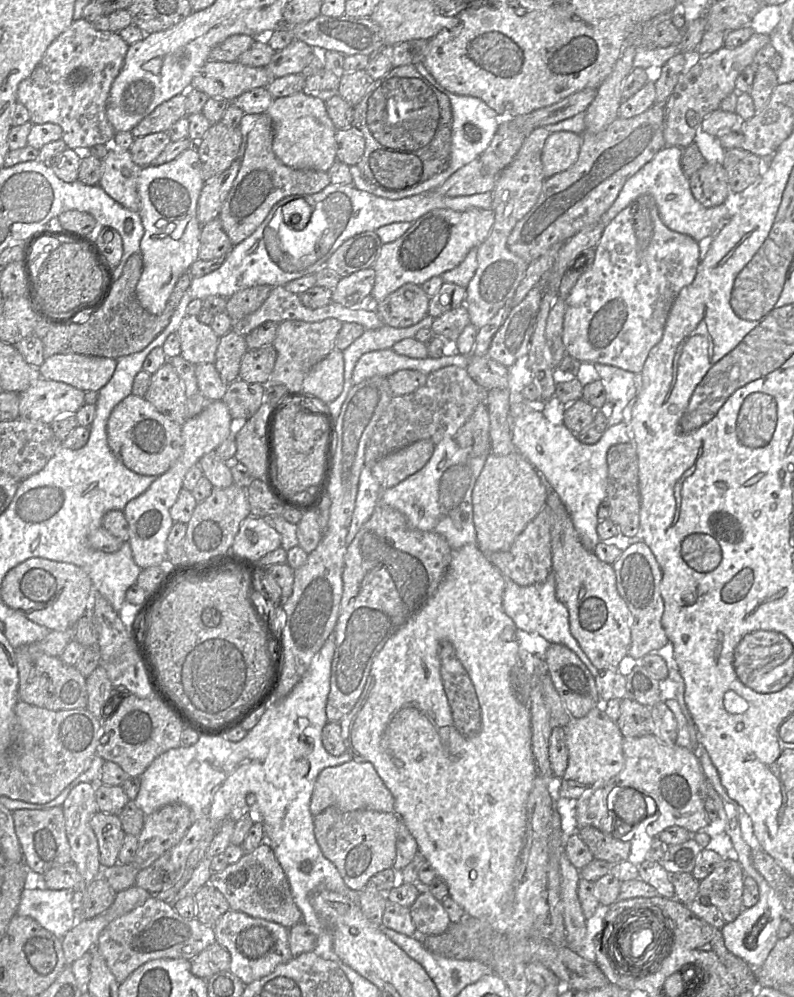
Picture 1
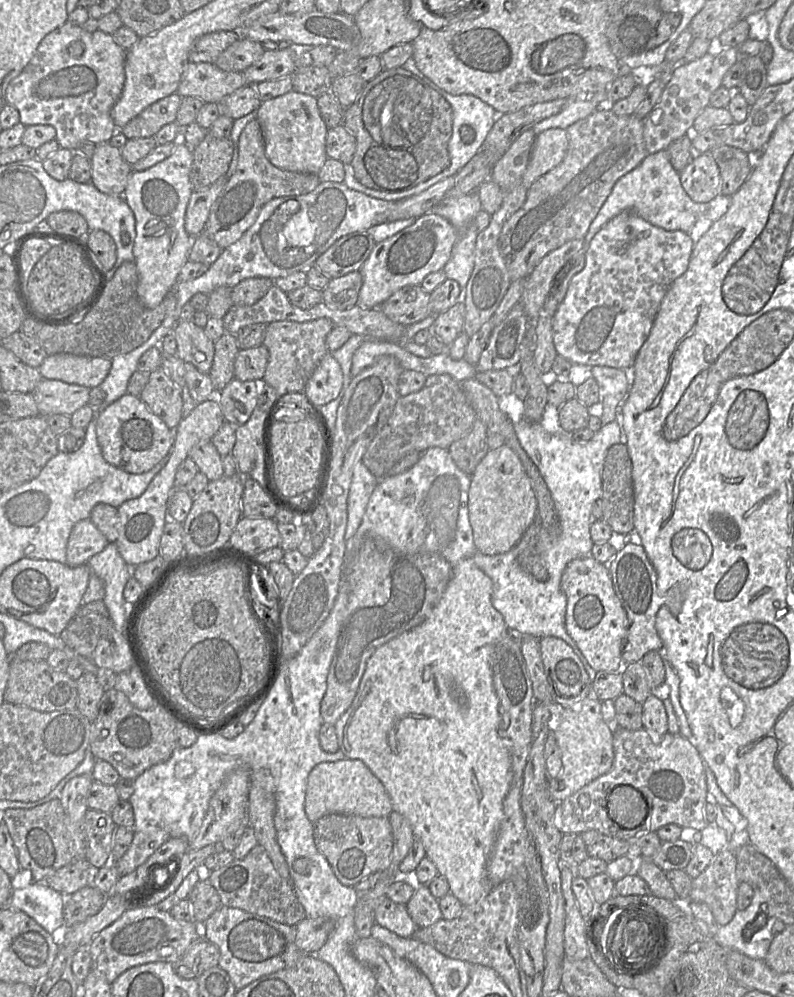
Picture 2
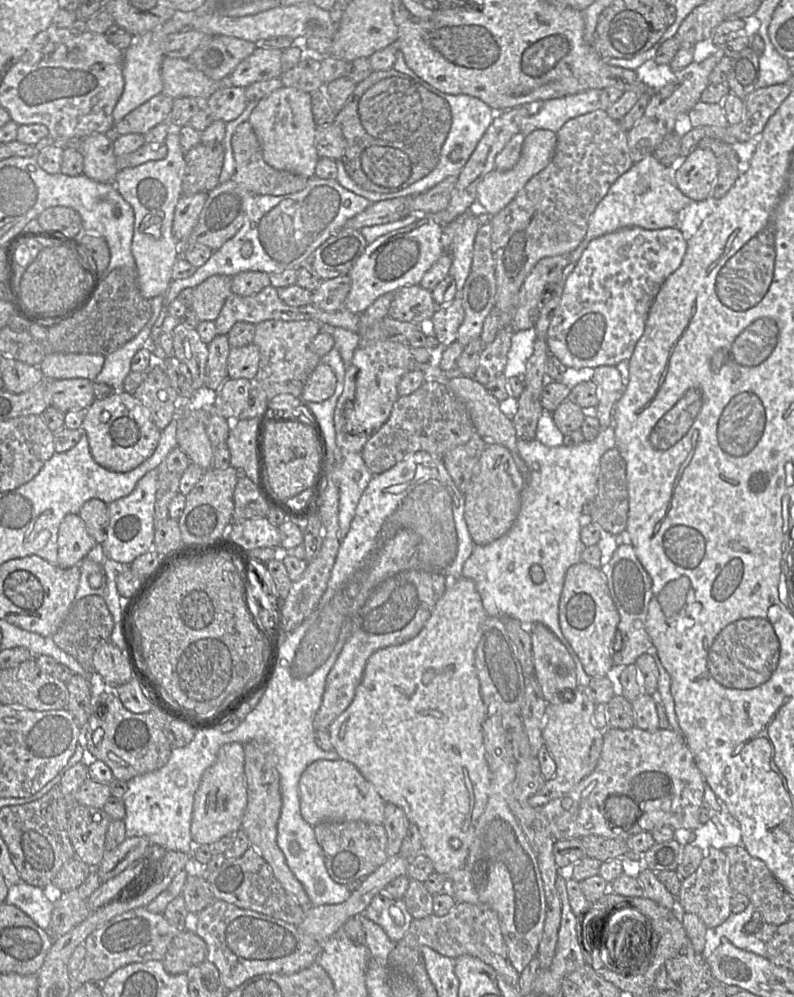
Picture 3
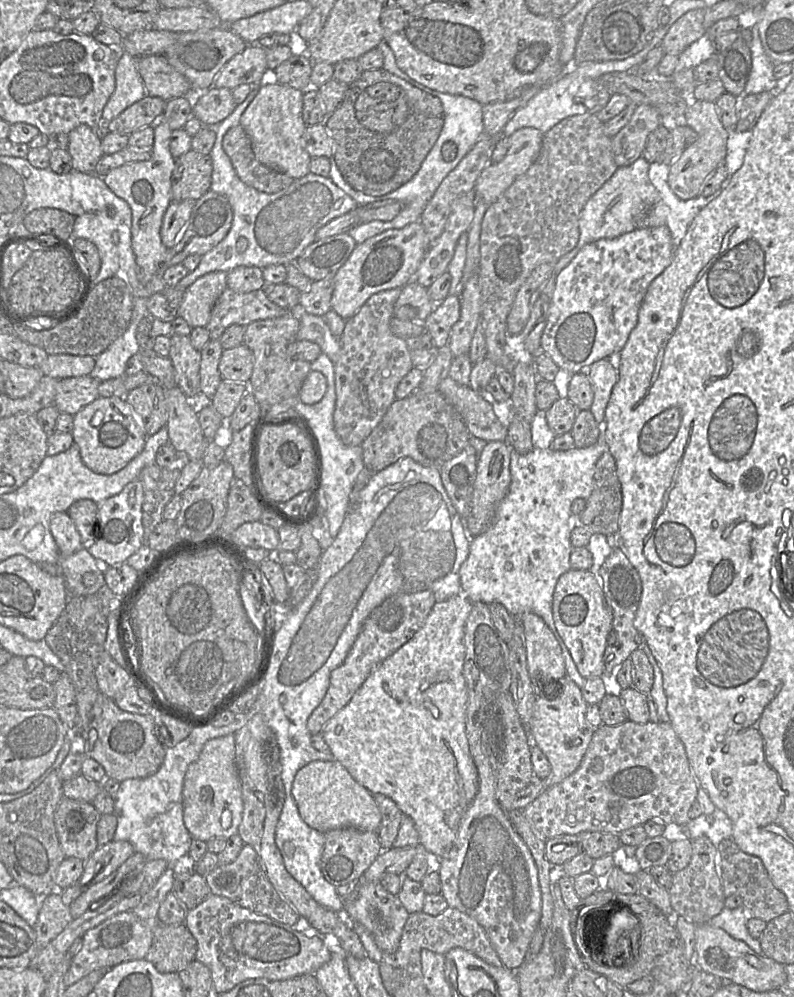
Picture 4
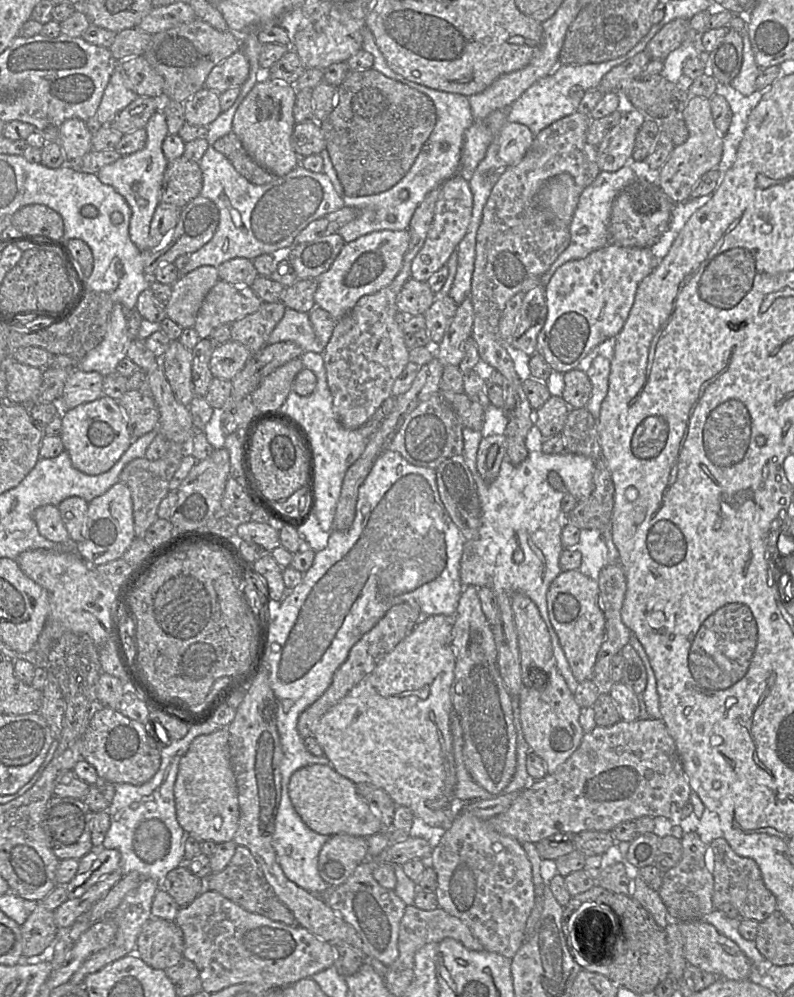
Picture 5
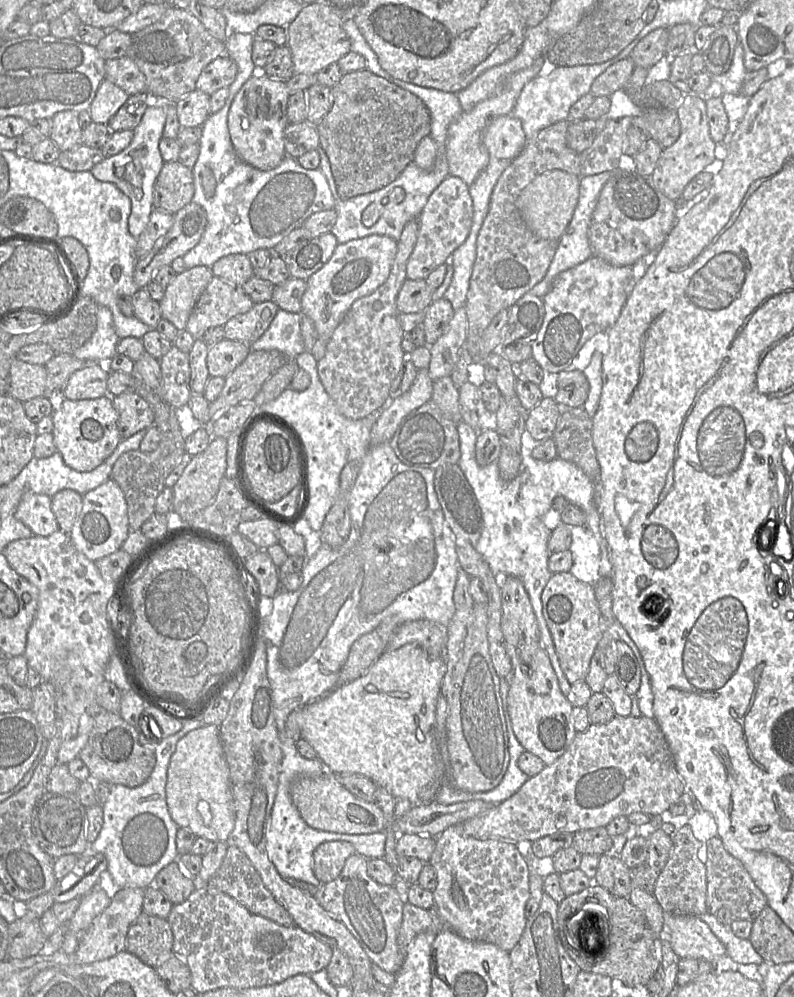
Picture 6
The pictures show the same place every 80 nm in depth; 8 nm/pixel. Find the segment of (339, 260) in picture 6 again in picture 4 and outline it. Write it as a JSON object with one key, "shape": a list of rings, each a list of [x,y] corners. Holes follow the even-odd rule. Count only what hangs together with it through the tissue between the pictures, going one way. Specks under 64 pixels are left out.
{"shape":[[[420,221],[403,228],[388,229],[362,243],[357,243],[346,263],[333,277],[331,307],[340,317],[353,317],[367,299],[382,290],[403,287],[415,278],[429,248],[428,235]]]}

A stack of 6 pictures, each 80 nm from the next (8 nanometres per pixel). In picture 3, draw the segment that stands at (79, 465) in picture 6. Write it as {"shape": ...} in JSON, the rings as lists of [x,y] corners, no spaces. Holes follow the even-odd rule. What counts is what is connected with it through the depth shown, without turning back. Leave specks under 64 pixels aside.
{"shape":[[[126,391],[94,400],[86,411],[80,430],[86,434],[91,455],[100,466],[114,472],[129,472],[155,451],[161,431],[142,404]]]}

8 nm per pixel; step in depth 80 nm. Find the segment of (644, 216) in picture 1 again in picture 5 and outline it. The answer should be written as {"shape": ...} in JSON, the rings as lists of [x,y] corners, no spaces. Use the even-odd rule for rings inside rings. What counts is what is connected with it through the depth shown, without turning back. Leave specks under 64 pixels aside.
{"shape":[[[606,245],[585,258],[566,262],[558,268],[545,289],[547,316],[537,336],[536,353],[540,354],[554,371],[566,373],[577,368],[579,362],[599,344],[615,338],[622,329],[633,305],[639,283],[659,263],[651,248]]]}

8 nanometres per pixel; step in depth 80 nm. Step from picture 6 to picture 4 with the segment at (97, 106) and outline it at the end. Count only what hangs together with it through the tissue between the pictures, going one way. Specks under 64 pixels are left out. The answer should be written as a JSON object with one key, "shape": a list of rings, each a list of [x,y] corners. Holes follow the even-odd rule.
{"shape":[[[120,52],[115,71],[115,90],[102,111],[102,120],[105,124],[147,96],[142,78],[137,71],[137,58],[139,57]]]}

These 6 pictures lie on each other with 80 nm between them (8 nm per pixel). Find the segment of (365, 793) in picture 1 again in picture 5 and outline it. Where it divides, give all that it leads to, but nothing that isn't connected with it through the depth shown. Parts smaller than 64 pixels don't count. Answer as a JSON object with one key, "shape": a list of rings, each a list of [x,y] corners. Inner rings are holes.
{"shape":[[[313,764],[297,770],[288,788],[296,812],[318,834],[367,837],[380,831],[381,821],[377,813],[358,795],[356,784],[340,775],[330,764]]]}

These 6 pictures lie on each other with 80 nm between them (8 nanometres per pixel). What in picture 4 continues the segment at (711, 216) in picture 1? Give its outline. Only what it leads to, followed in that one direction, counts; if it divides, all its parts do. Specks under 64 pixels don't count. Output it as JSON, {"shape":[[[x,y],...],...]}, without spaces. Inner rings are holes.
{"shape":[[[642,156],[629,166],[619,167],[616,172],[590,197],[578,220],[579,239],[576,246],[556,263],[551,276],[557,276],[578,252],[587,244],[600,239],[613,239],[640,229],[641,220],[660,201],[659,194],[649,180],[650,163]]]}

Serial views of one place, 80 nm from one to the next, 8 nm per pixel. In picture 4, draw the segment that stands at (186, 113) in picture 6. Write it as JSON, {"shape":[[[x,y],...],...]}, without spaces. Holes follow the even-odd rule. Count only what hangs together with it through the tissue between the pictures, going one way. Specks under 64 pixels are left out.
{"shape":[[[212,86],[194,95],[192,115],[204,125],[214,127],[227,118],[236,106],[230,89]]]}

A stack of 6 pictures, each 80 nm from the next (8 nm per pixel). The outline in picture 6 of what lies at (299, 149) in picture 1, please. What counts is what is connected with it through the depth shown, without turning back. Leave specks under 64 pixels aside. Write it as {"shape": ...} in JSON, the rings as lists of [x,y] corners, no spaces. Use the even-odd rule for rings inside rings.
{"shape":[[[266,74],[251,76],[235,95],[227,118],[233,148],[247,164],[267,171],[277,167],[286,156],[284,131],[288,126],[287,104],[291,92],[286,81]]]}

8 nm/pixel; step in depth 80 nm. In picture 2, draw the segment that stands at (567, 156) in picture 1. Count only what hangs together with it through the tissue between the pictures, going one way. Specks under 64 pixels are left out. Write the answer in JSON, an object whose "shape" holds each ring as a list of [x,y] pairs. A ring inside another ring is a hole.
{"shape":[[[548,129],[537,135],[530,159],[522,176],[522,184],[528,188],[536,179],[559,165],[568,148],[564,129]]]}

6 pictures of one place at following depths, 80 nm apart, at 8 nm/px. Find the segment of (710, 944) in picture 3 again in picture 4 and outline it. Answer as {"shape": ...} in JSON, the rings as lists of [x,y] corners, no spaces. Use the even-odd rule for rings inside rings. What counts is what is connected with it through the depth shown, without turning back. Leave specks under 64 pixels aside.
{"shape":[[[744,905],[734,910],[724,907],[718,915],[714,916],[706,924],[724,930],[734,939],[744,942],[757,954],[764,956],[760,941],[753,938],[748,932],[747,921],[749,919],[750,914]]]}

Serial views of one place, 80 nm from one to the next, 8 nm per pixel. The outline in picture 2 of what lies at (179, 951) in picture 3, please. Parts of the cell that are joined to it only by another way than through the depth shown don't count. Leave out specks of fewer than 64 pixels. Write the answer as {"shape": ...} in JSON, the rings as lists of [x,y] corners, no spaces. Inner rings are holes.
{"shape":[[[200,938],[173,966],[181,978],[196,979],[206,970],[218,966],[219,958],[219,948],[213,942]]]}

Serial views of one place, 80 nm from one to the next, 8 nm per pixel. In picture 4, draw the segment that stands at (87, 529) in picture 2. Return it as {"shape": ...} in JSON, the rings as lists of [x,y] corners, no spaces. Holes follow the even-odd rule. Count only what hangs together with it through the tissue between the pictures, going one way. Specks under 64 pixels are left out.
{"shape":[[[56,512],[52,515],[50,531],[61,557],[68,557],[84,547],[81,536],[67,512]]]}

